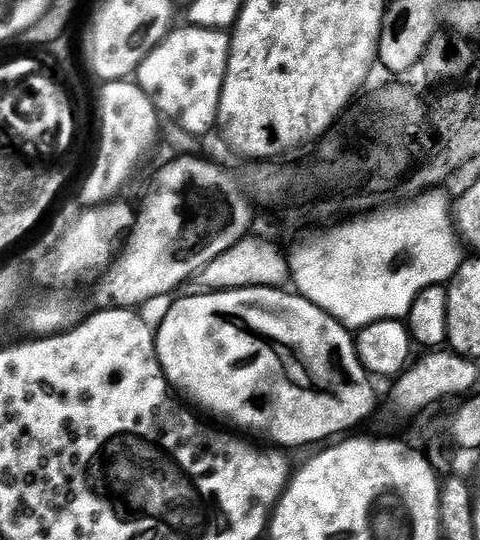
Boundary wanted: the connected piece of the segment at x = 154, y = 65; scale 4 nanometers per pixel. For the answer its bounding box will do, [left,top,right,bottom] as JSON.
[135,27,231,137]

